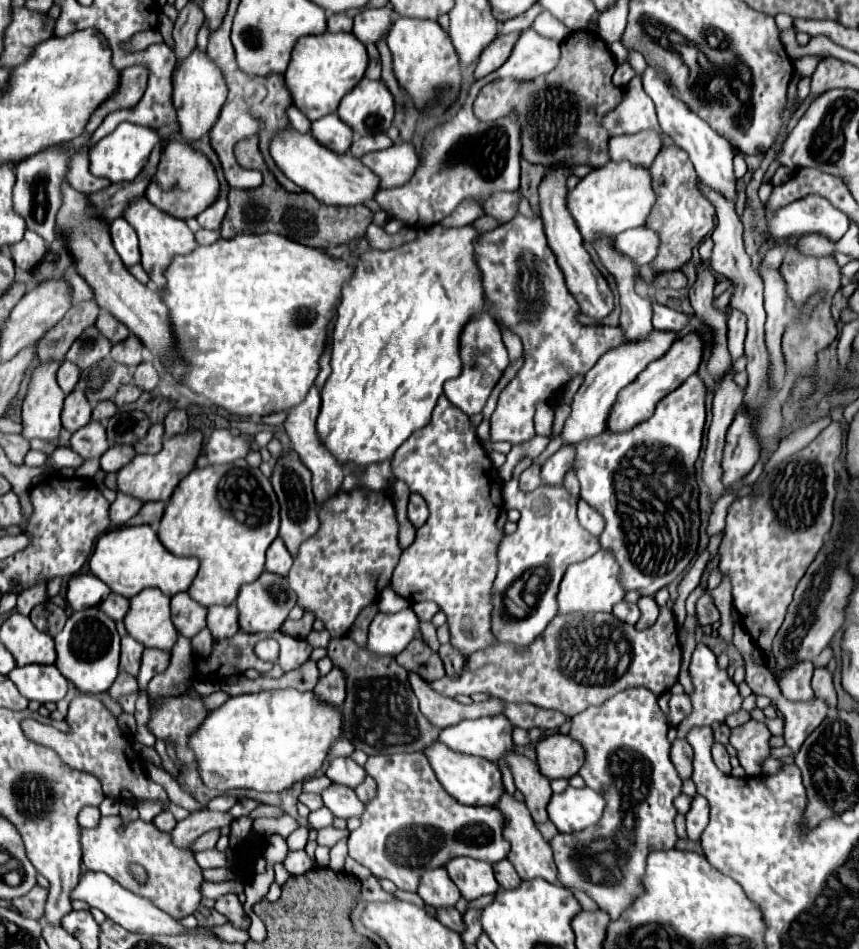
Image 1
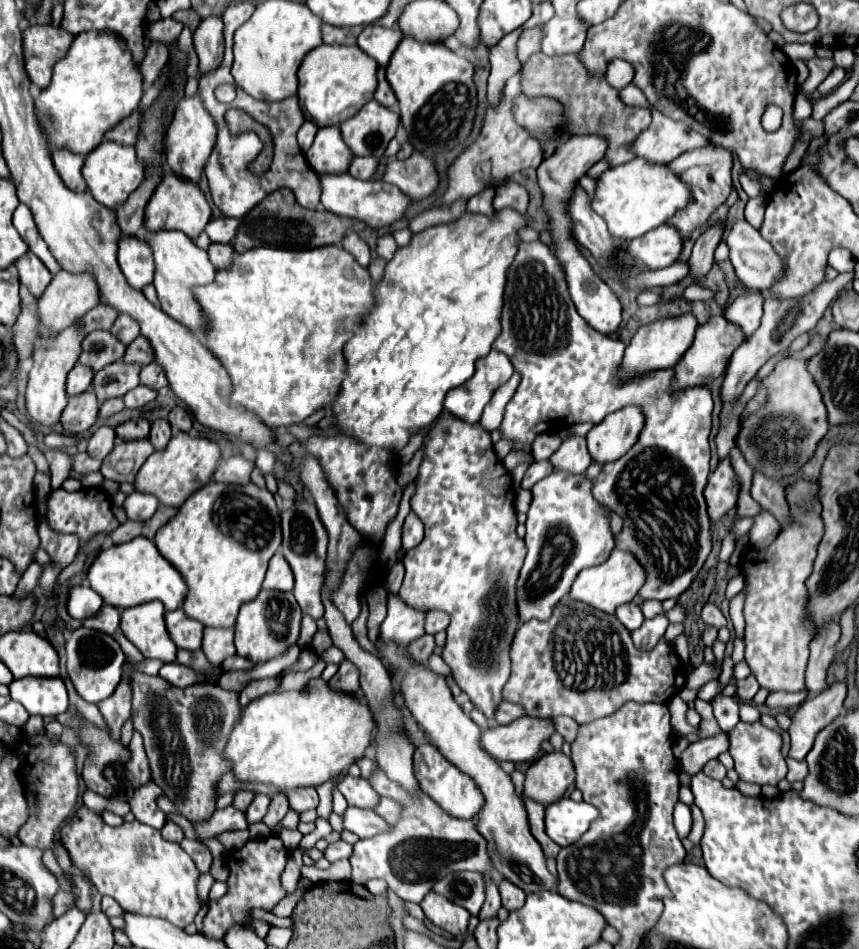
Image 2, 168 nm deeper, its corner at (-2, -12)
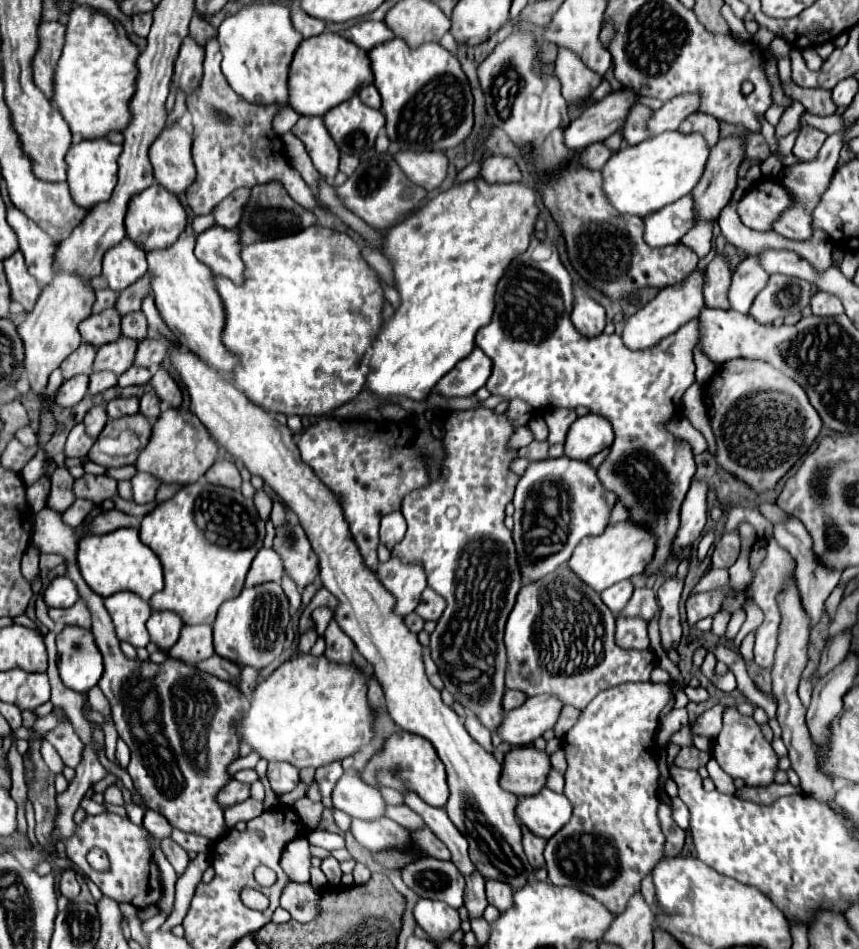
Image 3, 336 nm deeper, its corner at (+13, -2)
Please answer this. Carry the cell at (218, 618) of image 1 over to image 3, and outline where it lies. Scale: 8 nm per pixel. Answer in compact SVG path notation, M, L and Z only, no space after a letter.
M183 626L177 644L169 650L169 658L197 664L215 654L213 650L213 630L211 626Z

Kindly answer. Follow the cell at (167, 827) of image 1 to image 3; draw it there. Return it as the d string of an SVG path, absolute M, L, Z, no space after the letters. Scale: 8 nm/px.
M145 810L145 820L143 820L143 824L145 824L145 828L147 828L147 832L153 836L153 838L157 838L157 840L161 840L161 838L169 838L171 836L171 824L159 814L159 812L155 812L155 810Z

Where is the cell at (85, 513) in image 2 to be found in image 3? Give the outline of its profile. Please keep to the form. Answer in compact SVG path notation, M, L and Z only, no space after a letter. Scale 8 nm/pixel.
M83 474L79 480L75 480L73 492L77 498L87 498L91 502L101 504L109 496L117 494L117 480L113 480L111 476Z

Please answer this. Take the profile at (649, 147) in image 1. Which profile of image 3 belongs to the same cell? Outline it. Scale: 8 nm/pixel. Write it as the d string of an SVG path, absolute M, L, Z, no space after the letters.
M681 94L675 96L673 100L665 102L663 108L655 112L655 116L647 122L651 136L657 136L667 130L677 130L679 124L699 108L701 94Z

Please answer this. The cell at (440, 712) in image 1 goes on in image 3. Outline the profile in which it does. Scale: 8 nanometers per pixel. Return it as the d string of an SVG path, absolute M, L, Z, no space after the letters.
M507 690L507 692L505 692L505 698L503 698L503 708L505 708L505 710L517 708L517 706L521 706L525 700L527 700L527 696L521 694L519 690Z

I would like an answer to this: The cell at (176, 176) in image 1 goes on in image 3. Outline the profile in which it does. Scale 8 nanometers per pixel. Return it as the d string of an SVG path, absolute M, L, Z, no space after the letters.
M153 184L147 190L143 190L141 194L133 196L129 202L127 216L125 216L127 238L137 242L137 246L141 246L141 250L145 250L145 252L171 246L179 238L179 234L185 230L185 224L187 224L187 212L183 208L183 204L179 202L179 198L175 194L171 194L169 190L165 190L159 184Z

